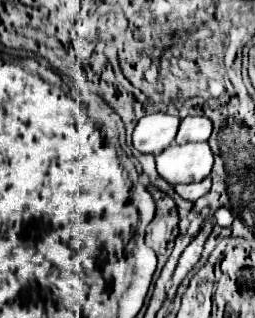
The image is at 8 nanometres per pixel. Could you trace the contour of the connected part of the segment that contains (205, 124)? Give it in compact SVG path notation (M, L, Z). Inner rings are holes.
M185 117L181 119L179 133L177 133L177 143L187 143L187 141L207 141L211 137L213 123L207 117Z

